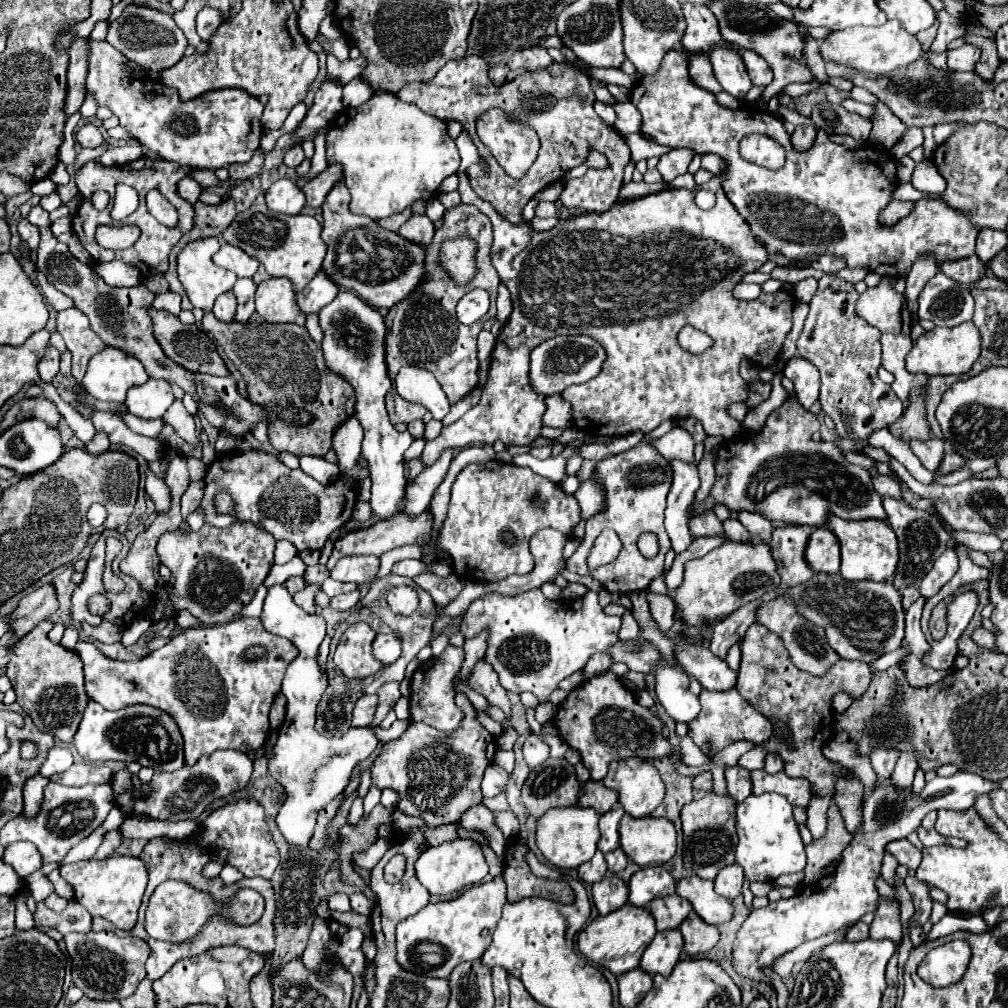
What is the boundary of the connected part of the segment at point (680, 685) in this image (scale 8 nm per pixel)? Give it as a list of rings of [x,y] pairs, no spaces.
[[[661,661],[657,669],[657,699],[679,723],[691,723],[701,713],[699,697],[689,691],[689,677]]]

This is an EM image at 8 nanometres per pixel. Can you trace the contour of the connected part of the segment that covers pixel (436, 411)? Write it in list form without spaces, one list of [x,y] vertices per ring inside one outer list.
[[[403,367],[397,375],[397,393],[411,403],[423,405],[433,419],[443,419],[449,411],[447,395],[433,377],[433,373],[419,367]]]

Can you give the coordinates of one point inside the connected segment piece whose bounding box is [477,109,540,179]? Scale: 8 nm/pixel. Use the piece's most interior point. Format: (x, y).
(515, 147)

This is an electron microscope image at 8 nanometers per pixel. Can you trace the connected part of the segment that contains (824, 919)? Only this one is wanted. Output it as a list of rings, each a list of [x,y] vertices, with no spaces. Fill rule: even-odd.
[[[957,771],[951,777],[935,777],[925,785],[919,797],[909,793],[909,799],[897,799],[897,795],[893,795],[893,785],[889,781],[879,781],[877,789],[863,803],[863,825],[853,833],[851,843],[841,853],[843,859],[839,861],[835,875],[821,877],[819,881],[803,887],[803,891],[799,891],[795,897],[779,899],[763,909],[751,911],[751,915],[745,919],[733,947],[733,969],[737,971],[737,975],[755,983],[771,983],[765,975],[765,969],[773,971],[773,965],[779,957],[803,945],[805,941],[835,933],[845,925],[857,923],[865,913],[875,911],[879,905],[875,881],[881,873],[885,845],[913,833],[929,811],[963,811],[973,807],[979,795],[989,795],[997,789],[999,785],[993,781],[987,781],[973,773]]]

